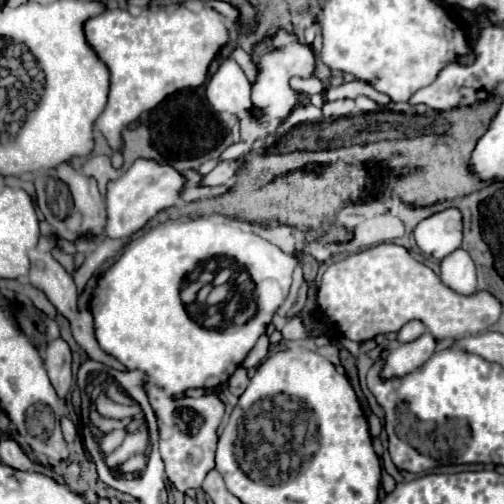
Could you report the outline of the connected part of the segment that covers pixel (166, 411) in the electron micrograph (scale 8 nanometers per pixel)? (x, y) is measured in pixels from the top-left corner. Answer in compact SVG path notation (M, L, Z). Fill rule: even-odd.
M150 384L148 398L152 410L158 418L160 428L160 456L166 464L166 476L174 484L178 492L186 492L188 488L200 490L206 474L214 468L214 450L218 440L218 426L224 418L224 402L216 394L204 394L200 398L188 396L170 396L162 388Z

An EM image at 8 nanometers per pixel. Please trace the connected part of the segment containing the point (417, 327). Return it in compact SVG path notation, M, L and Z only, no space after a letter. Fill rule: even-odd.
M412 320L412 322L408 322L408 324L404 324L404 326L400 328L398 340L400 340L400 342L412 342L412 340L416 340L418 336L422 336L424 332L426 332L426 326L424 326L420 320Z

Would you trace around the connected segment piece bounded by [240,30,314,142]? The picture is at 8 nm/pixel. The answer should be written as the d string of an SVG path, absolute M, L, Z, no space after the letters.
M282 30L274 36L274 40L268 38L256 48L254 60L258 64L258 80L252 86L252 102L254 102L254 106L260 106L264 110L264 118L254 120L250 114L246 114L242 118L240 130L242 130L242 140L244 142L254 142L256 138L270 134L274 128L278 128L288 118L288 114L292 112L292 108L298 102L308 102L306 96L296 94L288 86L288 80L292 76L310 76L312 70L314 70L314 52L312 52L312 48L298 44L294 34L286 34Z

